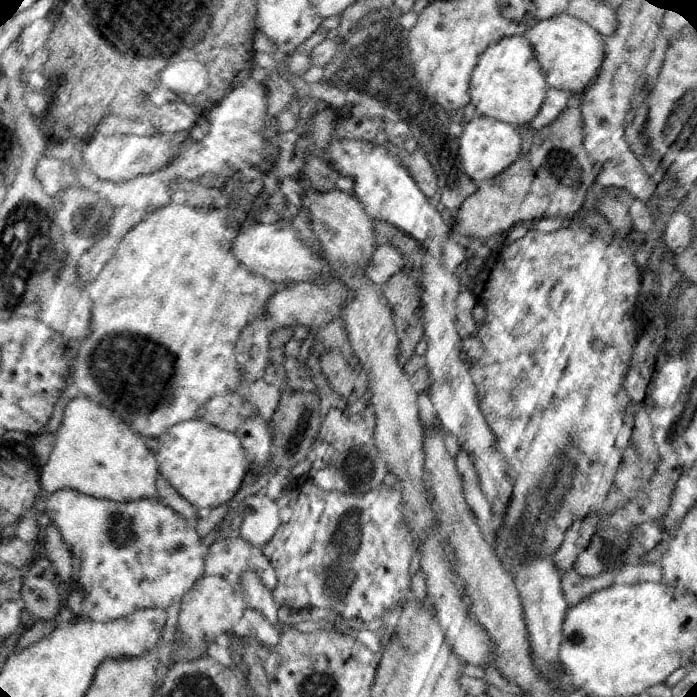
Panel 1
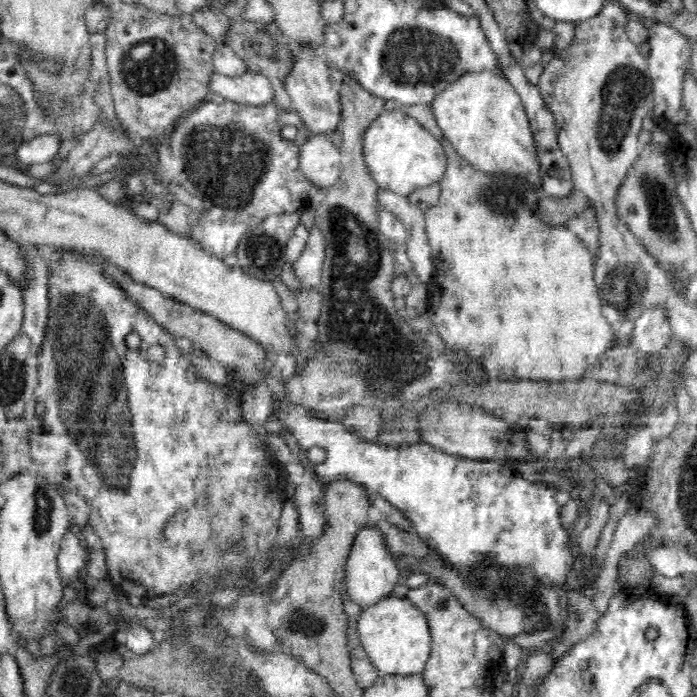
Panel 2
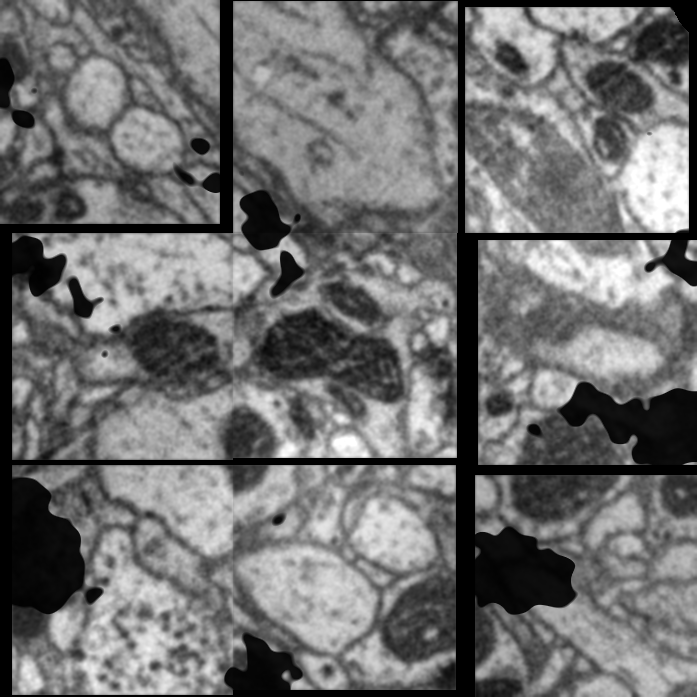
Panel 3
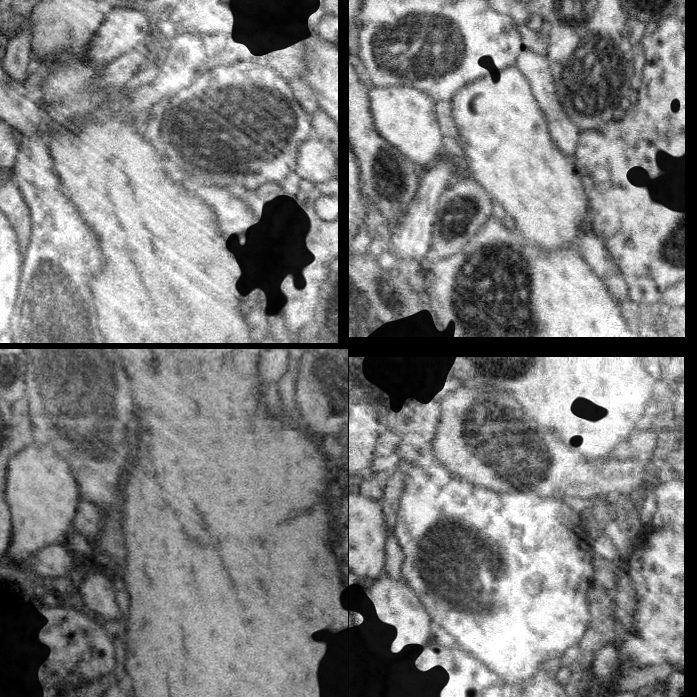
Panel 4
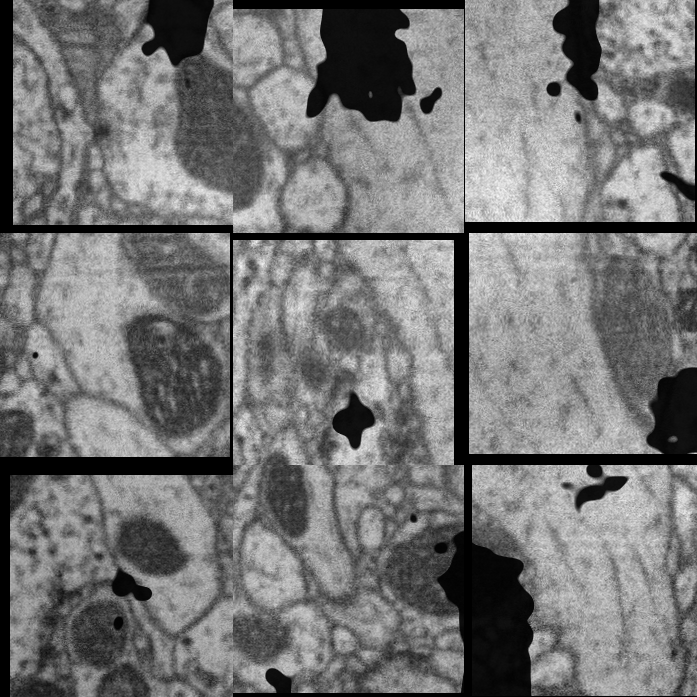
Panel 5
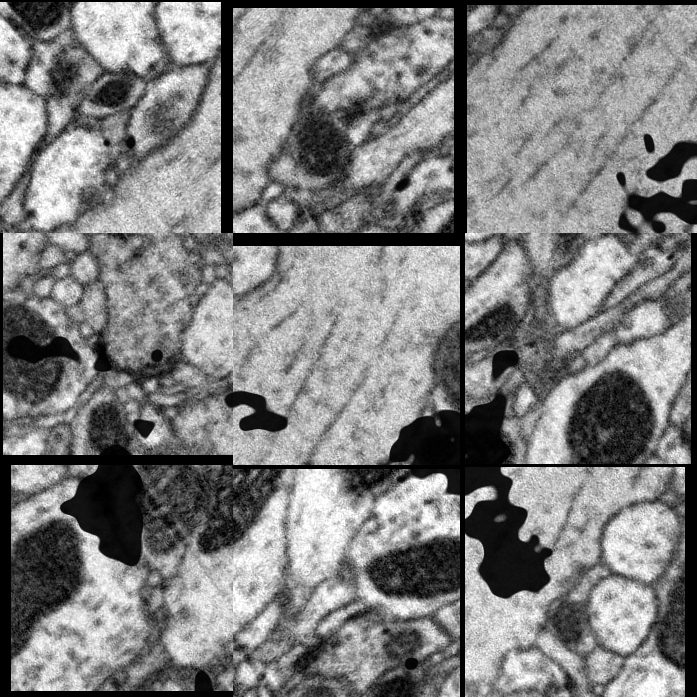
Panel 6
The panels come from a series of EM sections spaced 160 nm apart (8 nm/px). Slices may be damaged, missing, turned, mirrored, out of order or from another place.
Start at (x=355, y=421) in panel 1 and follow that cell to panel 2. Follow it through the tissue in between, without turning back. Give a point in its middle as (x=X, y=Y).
(x=308, y=269)

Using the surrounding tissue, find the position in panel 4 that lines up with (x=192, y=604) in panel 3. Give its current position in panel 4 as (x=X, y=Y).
(x=608, y=208)

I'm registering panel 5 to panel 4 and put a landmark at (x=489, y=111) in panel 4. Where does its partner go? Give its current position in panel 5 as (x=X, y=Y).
(x=206, y=585)

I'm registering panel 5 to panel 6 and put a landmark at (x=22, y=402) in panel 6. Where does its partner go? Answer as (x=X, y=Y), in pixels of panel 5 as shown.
(x=407, y=552)

